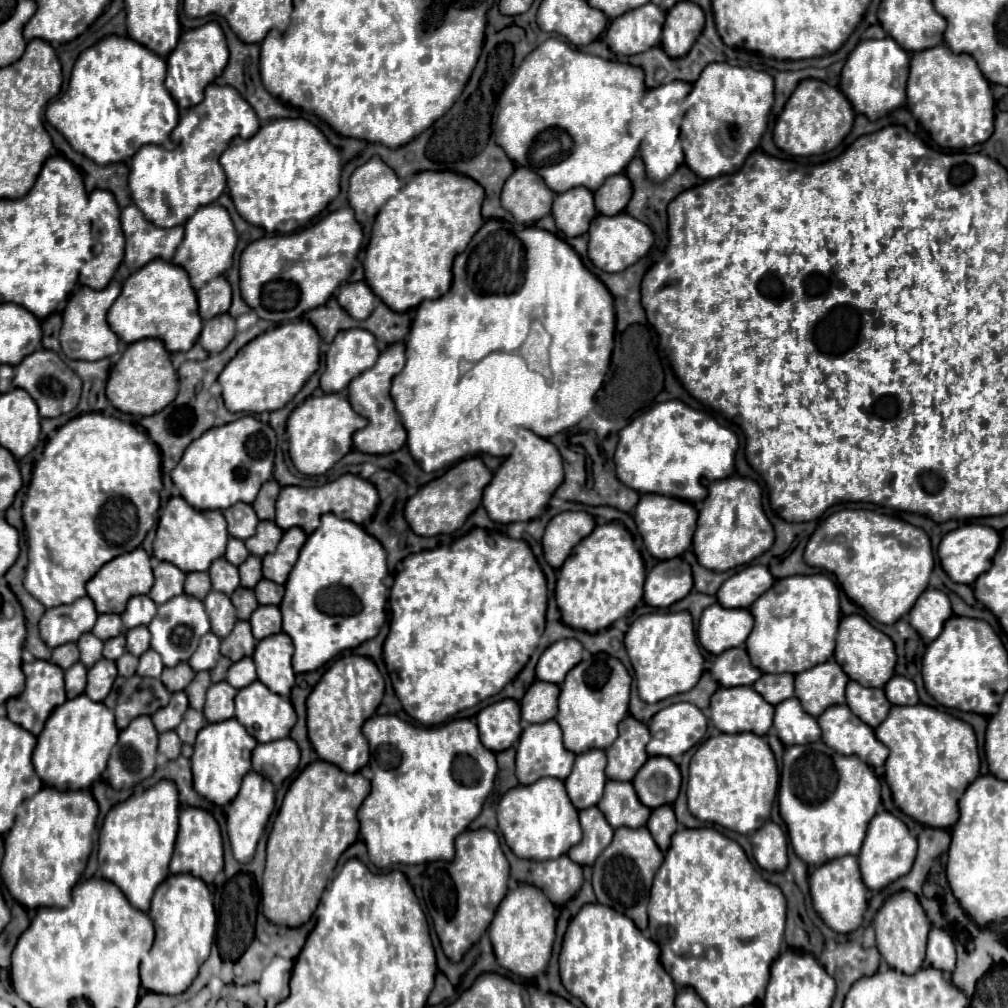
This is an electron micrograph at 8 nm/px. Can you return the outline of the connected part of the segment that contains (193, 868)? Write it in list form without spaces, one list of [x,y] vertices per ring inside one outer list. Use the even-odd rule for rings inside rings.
[[[186,806],[180,810],[180,828],[176,838],[174,858],[170,860],[170,872],[180,874],[186,870],[188,874],[198,874],[206,884],[212,884],[214,876],[224,868],[224,852],[222,852],[222,834],[214,816],[202,808]]]

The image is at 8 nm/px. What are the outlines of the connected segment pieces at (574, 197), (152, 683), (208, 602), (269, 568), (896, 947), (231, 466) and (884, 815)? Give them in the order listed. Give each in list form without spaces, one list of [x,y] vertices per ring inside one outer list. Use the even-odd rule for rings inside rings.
[[[578,186],[574,190],[558,194],[554,198],[552,216],[556,220],[556,226],[566,236],[584,234],[590,226],[590,220],[596,216],[596,206],[594,206],[592,192]]]
[[[134,674],[130,678],[118,676],[104,704],[110,706],[110,710],[114,710],[118,728],[122,730],[136,716],[152,716],[158,708],[166,706],[168,700],[170,692],[158,678],[142,678]]]
[[[210,590],[208,596],[204,598],[204,606],[206,606],[206,614],[212,624],[212,632],[218,634],[218,638],[224,638],[226,634],[230,634],[236,622],[236,610],[230,598],[222,592]]]
[[[290,528],[284,532],[276,552],[266,554],[262,558],[262,574],[264,578],[270,578],[272,582],[284,584],[296,558],[306,540],[306,532],[302,528]]]
[[[898,890],[896,894],[892,894],[876,912],[874,916],[874,928],[876,928],[876,946],[882,954],[882,958],[886,960],[888,966],[904,972],[904,974],[914,974],[922,962],[924,962],[924,954],[926,954],[926,938],[930,932],[930,920],[922,908],[922,904],[918,902],[916,894],[910,890]]]
[[[242,416],[230,424],[210,428],[196,438],[172,470],[172,482],[196,510],[226,510],[234,502],[252,504],[262,482],[272,476],[274,448],[274,430],[254,416]]]
[[[880,810],[870,822],[864,844],[858,854],[862,880],[866,882],[866,886],[870,890],[882,890],[892,880],[904,876],[912,868],[914,858],[916,858],[916,838],[910,834],[908,826],[888,810]]]

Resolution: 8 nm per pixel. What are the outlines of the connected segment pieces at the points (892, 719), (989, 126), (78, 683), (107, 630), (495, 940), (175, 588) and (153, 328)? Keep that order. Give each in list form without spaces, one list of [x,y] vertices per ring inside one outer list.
[[[892,706],[888,718],[876,728],[876,738],[888,746],[886,782],[898,808],[932,828],[952,828],[958,820],[958,798],[980,774],[976,732],[970,724],[938,708]]]
[[[946,44],[912,54],[906,104],[942,148],[966,148],[986,142],[994,130],[990,82],[986,82],[970,54],[954,54]]]
[[[76,662],[70,666],[70,670],[64,672],[64,682],[66,682],[66,696],[76,698],[78,694],[84,692],[86,688],[86,666],[82,662]]]
[[[100,614],[92,628],[92,634],[96,638],[106,640],[106,638],[112,638],[114,634],[120,634],[120,630],[122,630],[122,620],[118,614]]]
[[[520,884],[518,888],[508,890],[504,900],[500,902],[496,916],[488,928],[488,934],[500,966],[522,978],[534,978],[542,974],[548,966],[554,942],[554,928],[556,906],[536,886]]]
[[[156,562],[154,578],[156,578],[156,582],[150,590],[150,598],[154,598],[156,604],[162,604],[162,602],[166,602],[166,598],[174,598],[174,594],[184,592],[186,574],[170,562]]]
[[[160,258],[128,276],[122,286],[122,294],[110,308],[108,322],[126,344],[142,338],[160,338],[168,352],[188,352],[202,332],[196,290],[190,284],[190,276],[182,266]]]

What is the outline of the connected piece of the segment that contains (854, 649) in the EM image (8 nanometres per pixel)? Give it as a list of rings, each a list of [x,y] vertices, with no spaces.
[[[850,614],[840,620],[834,660],[842,666],[842,670],[846,670],[850,680],[860,682],[862,686],[882,688],[894,676],[894,666],[896,666],[894,642],[884,632],[876,630],[864,616]]]

